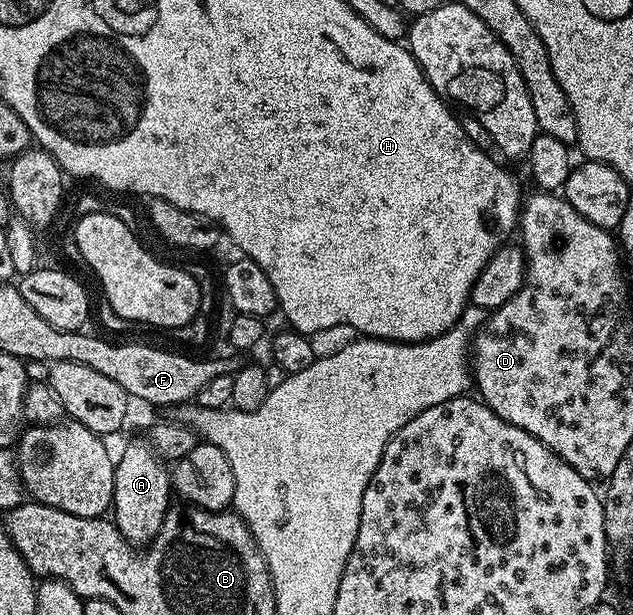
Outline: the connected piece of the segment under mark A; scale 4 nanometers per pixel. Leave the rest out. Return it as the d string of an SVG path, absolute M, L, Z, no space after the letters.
M148 444L129 445L113 466L111 520L134 547L144 547L155 539L171 508L171 473L166 462Z

